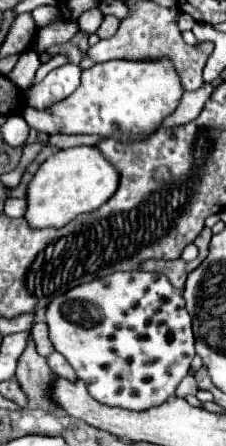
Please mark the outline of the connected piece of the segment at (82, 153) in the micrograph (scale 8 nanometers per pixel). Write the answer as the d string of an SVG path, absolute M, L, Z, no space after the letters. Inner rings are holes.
M76 146L52 154L34 174L28 186L26 220L32 228L62 228L78 214L98 210L120 184L120 172L94 146Z

